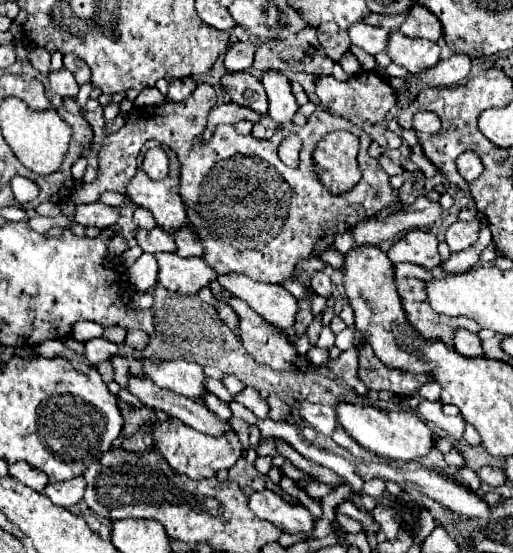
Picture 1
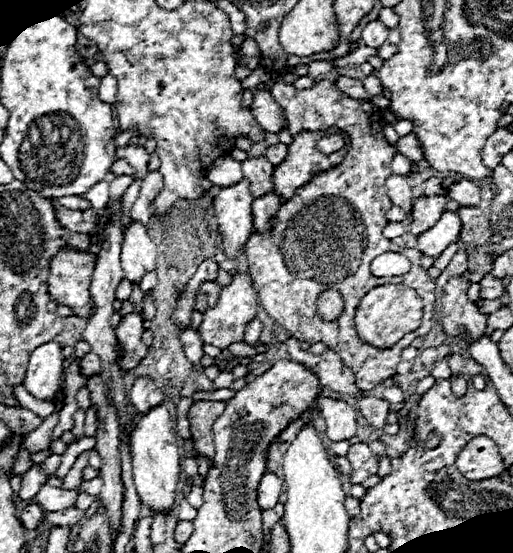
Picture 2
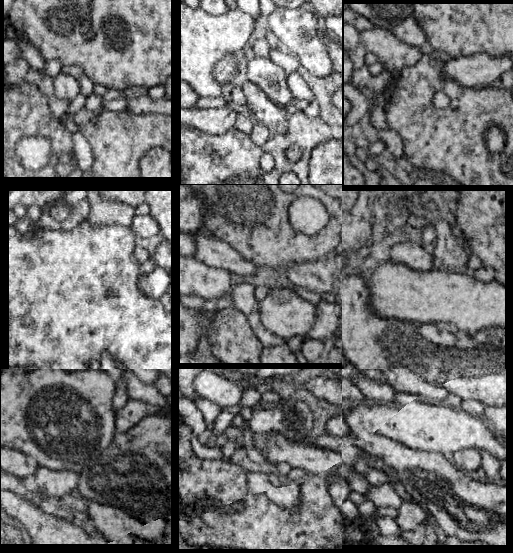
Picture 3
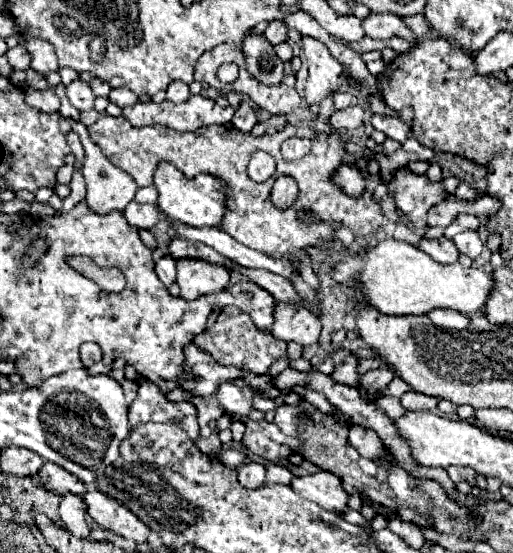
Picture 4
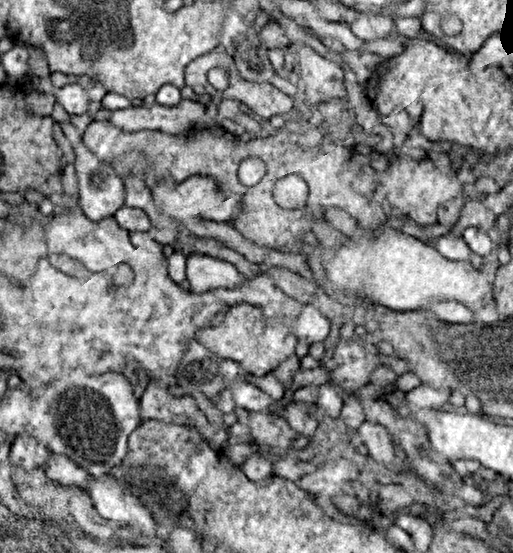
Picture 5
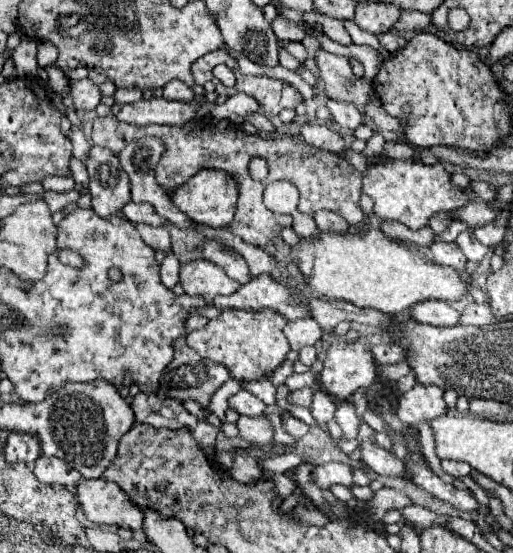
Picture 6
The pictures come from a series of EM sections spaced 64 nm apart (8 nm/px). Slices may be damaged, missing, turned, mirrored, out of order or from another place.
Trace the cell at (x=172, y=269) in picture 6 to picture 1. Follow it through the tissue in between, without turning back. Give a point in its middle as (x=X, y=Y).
(x=142, y=276)

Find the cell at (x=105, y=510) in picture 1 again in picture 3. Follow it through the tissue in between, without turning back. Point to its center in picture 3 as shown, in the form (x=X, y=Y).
(x=198, y=507)

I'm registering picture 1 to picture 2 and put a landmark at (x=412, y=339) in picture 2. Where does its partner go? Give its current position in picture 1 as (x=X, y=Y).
(x=367, y=150)

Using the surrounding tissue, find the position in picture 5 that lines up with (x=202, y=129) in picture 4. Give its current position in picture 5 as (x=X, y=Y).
(x=193, y=133)

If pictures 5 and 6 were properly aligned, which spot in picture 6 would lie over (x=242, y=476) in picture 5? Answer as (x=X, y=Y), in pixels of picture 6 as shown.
(x=233, y=480)

